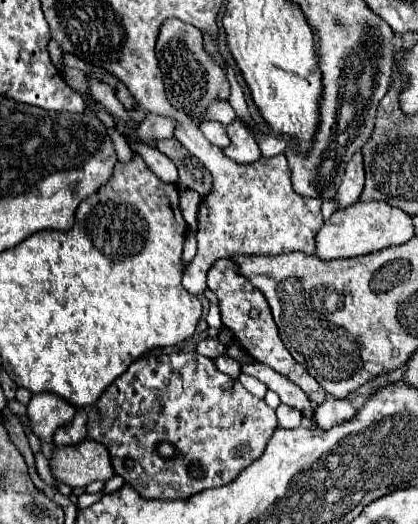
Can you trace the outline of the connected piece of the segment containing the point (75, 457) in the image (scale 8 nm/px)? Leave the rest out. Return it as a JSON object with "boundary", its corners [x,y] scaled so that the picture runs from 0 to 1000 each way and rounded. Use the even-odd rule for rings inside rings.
{"boundary":[[[220,836],[196,840],[187,851],[129,855],[129,878],[120,893],[134,912],[172,931],[201,931],[215,920],[258,920],[278,908],[258,859]]]}

